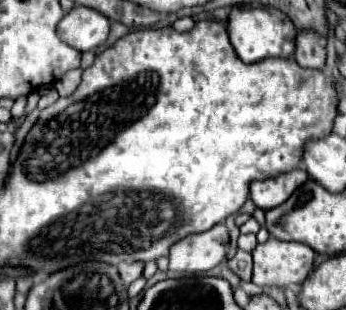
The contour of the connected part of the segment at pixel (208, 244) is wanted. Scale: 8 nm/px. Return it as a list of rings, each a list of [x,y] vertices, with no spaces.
[[[217,224],[207,232],[189,234],[169,250],[169,270],[173,272],[205,272],[223,262],[229,232],[225,224]]]

